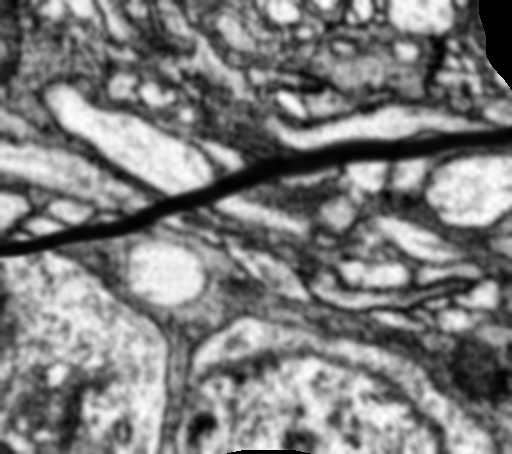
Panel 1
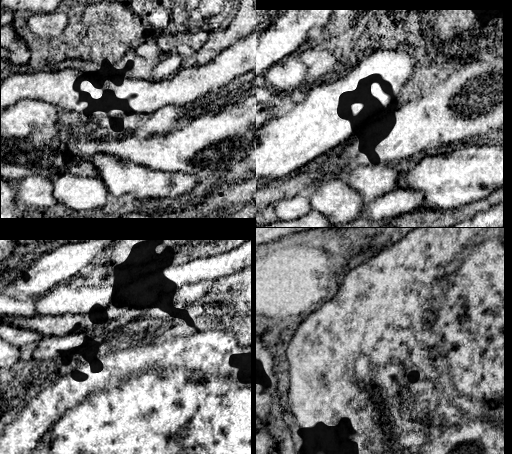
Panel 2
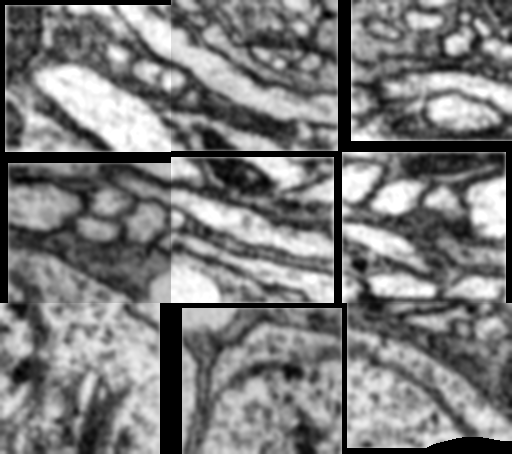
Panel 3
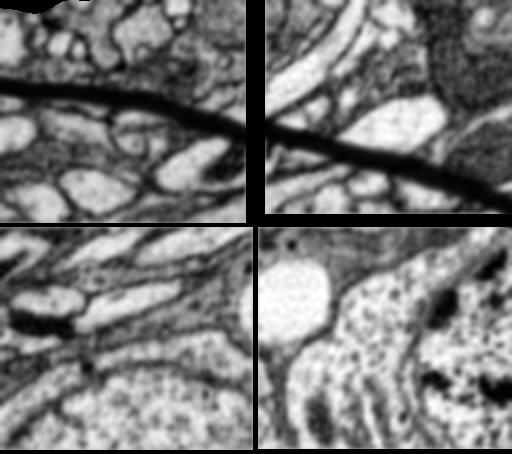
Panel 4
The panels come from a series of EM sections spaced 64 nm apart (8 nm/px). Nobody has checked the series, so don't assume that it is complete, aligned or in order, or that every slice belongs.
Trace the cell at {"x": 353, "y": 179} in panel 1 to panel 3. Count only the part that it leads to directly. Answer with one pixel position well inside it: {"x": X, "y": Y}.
{"x": 400, "y": 197}

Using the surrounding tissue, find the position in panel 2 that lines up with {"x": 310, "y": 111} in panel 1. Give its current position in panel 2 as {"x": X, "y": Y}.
{"x": 148, "y": 73}

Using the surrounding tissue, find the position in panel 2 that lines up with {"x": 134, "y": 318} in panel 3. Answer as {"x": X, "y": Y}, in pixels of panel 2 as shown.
{"x": 325, "y": 305}

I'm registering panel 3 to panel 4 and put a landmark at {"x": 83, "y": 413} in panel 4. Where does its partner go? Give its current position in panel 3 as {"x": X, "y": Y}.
{"x": 390, "y": 387}

